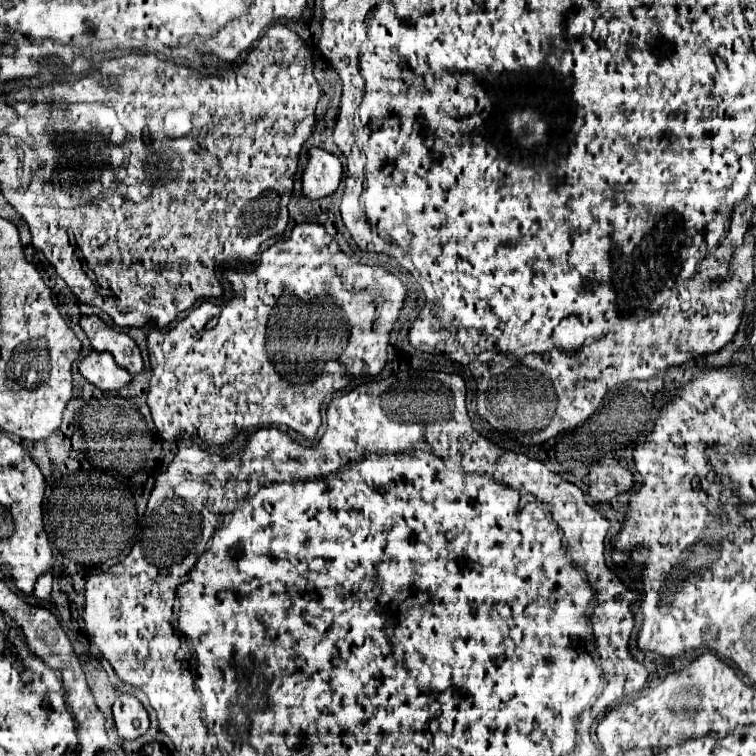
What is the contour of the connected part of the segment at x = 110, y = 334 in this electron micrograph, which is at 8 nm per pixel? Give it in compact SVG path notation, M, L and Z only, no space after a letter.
M82 315L80 325L84 333L88 335L92 349L100 353L110 353L122 369L126 369L130 375L140 375L144 371L144 361L140 355L138 345L132 341L130 335L118 333L116 329L108 327L100 317L94 315Z

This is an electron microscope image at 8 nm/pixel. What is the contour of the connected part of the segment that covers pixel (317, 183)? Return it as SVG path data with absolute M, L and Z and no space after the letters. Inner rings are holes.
M310 149L310 161L302 175L302 189L308 199L322 199L340 187L342 165L336 155L324 149Z

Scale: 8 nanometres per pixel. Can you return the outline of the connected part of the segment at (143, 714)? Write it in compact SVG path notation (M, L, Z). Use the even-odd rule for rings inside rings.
M120 695L114 701L114 723L116 733L122 741L134 741L142 737L150 727L148 711L142 707L142 703L136 697Z

